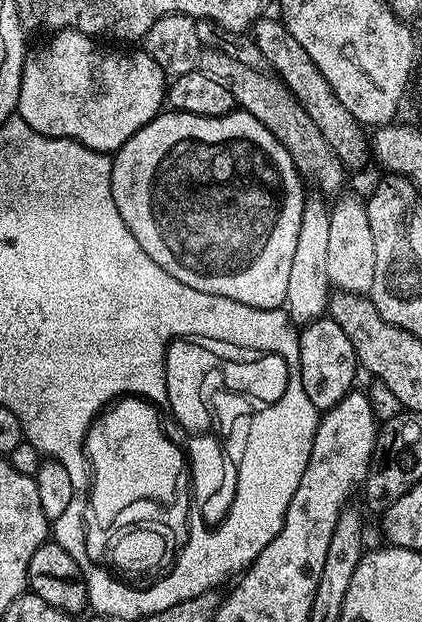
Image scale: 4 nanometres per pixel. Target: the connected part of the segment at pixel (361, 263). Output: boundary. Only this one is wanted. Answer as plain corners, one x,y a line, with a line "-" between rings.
360,196
339,198
330,212
328,223
328,260
324,271
331,286
342,295
366,295
376,276
376,239
368,224
366,202

